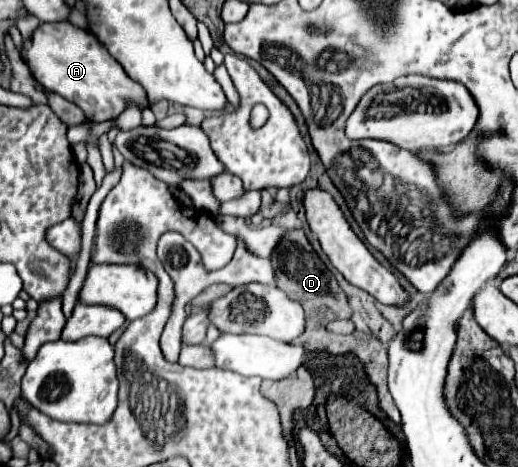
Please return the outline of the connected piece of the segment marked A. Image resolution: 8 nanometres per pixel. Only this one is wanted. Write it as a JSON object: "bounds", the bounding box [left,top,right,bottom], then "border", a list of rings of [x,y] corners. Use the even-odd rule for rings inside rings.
{"bounds":[19,21,145,123],"border":[[[67,21],[41,23],[31,33],[31,37],[23,41],[19,55],[27,63],[35,81],[81,107],[83,113],[95,123],[119,117],[123,113],[125,99],[145,99],[143,89],[133,79],[127,79],[127,73],[111,55],[107,55],[107,49],[97,43],[89,31],[79,29]]]}

